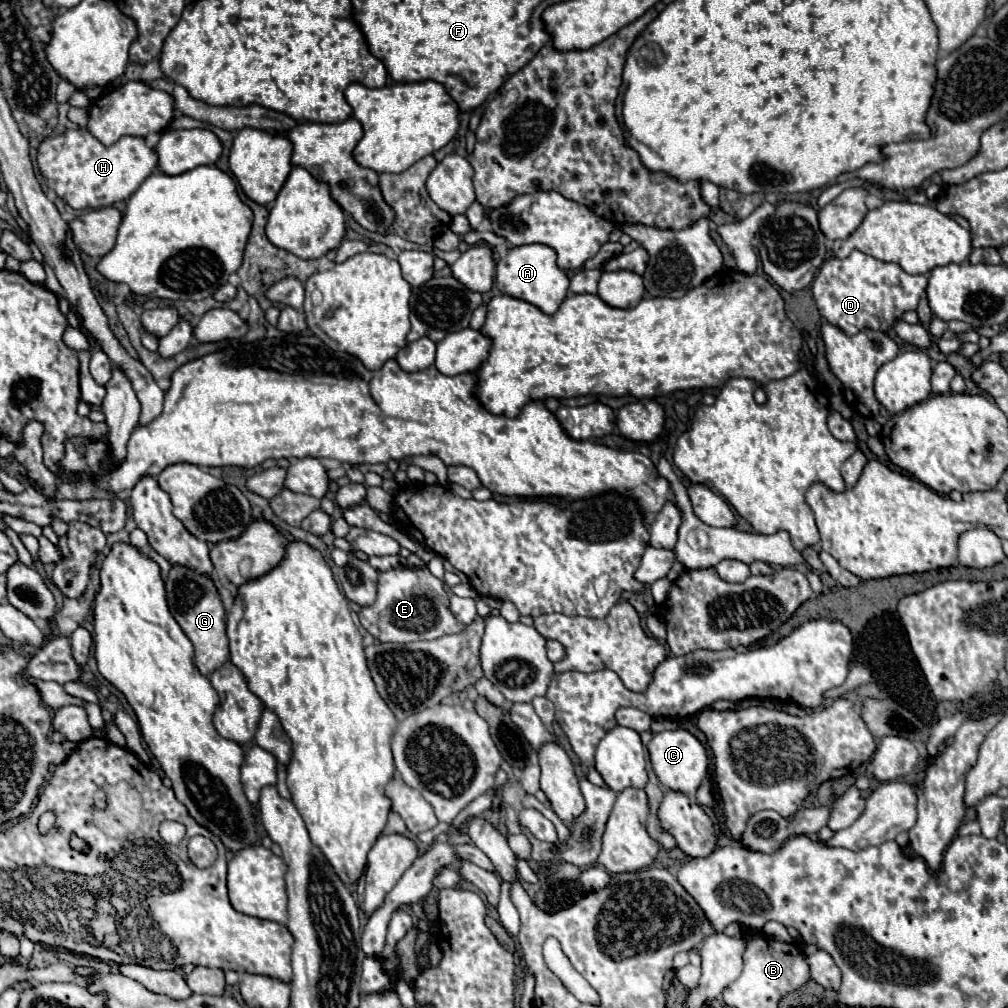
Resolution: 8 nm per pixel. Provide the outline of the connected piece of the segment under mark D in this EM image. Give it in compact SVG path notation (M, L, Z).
M855 250L845 260L825 260L825 264L813 280L813 298L819 308L819 314L827 318L829 324L841 328L845 334L851 336L863 328L887 332L893 326L893 320L901 318L905 310L917 308L925 288L925 276L907 274L897 264L887 264Z

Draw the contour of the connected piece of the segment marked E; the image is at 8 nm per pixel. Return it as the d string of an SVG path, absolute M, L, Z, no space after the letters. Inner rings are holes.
M397 566L385 572L379 572L377 600L371 606L361 608L361 624L381 642L417 642L417 640L435 640L447 634L457 634L465 628L449 612L449 594L445 584L435 578L425 566L407 568Z

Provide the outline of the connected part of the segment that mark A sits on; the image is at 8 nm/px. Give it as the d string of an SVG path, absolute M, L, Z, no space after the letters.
M523 244L509 248L507 256L497 262L495 284L503 294L527 300L545 314L555 314L569 292L569 278L557 266L557 252L545 244Z

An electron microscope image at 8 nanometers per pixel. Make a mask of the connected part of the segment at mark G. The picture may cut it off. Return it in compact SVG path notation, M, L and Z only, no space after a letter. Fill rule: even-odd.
M173 566L165 582L165 588L167 588L167 602L173 618L177 620L177 624L183 628L183 632L195 646L195 666L203 676L213 674L229 660L229 646L225 634L225 610L215 582L207 580L205 576L189 568Z

